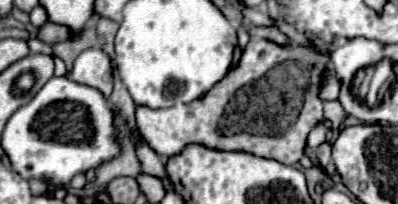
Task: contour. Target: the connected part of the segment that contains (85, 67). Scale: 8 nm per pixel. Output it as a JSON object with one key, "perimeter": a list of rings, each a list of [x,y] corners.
{"perimeter":[[[92,47],[82,51],[72,67],[70,79],[102,91],[106,97],[112,93],[112,59],[104,49]]]}

